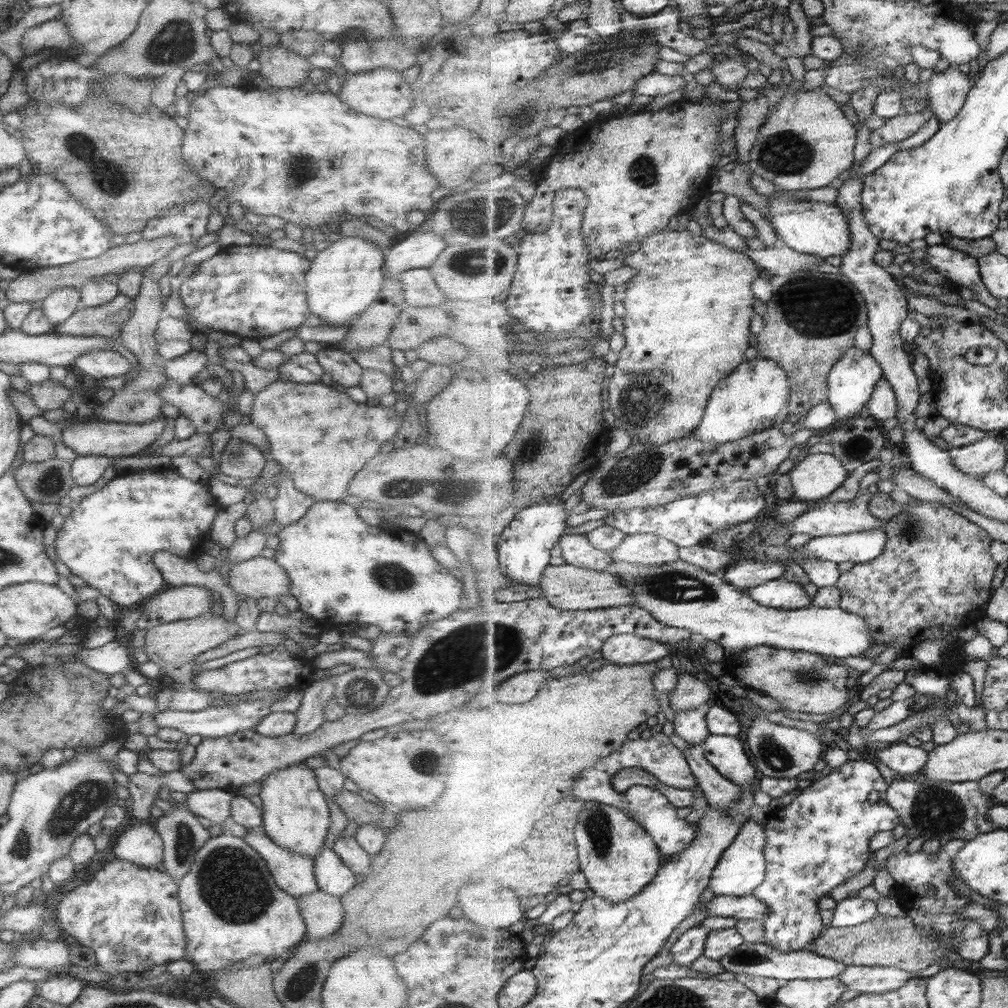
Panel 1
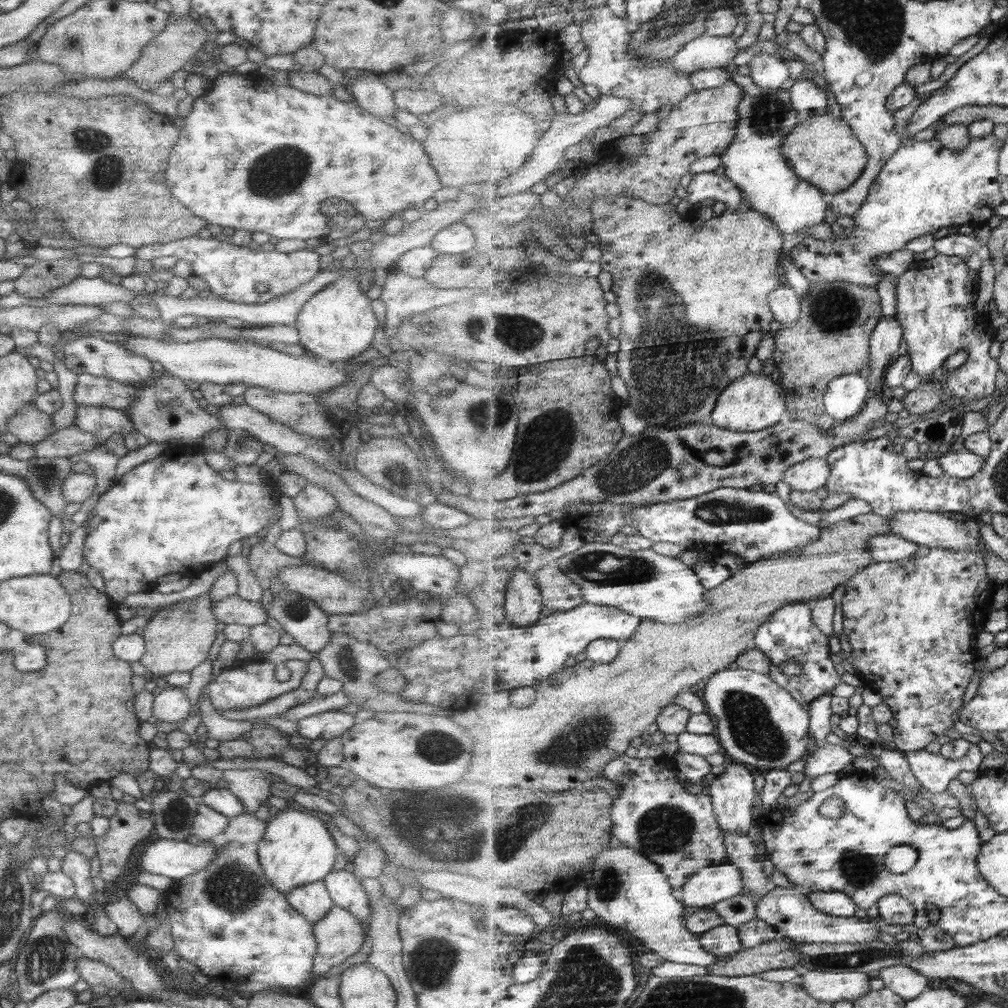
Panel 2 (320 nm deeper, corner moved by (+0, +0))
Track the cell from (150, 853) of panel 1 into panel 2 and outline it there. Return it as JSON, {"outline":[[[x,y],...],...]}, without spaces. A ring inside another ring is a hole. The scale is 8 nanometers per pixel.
{"outline":[[[158,839],[141,855],[141,868],[167,876],[173,882],[203,870],[216,856],[217,845],[193,845],[187,841]]]}

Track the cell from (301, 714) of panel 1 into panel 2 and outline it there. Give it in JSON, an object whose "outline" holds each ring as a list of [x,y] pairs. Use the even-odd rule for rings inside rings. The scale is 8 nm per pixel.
{"outline":[[[259,769],[222,770],[225,788],[241,803],[247,814],[253,814],[271,791],[273,777]]]}

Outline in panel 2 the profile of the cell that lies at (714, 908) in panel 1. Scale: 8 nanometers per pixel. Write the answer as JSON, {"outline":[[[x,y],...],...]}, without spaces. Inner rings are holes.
{"outline":[[[772,887],[764,898],[756,901],[757,916],[778,928],[781,936],[797,943],[863,944],[879,941],[879,926],[875,920],[857,916],[840,917],[817,910],[801,888]]]}

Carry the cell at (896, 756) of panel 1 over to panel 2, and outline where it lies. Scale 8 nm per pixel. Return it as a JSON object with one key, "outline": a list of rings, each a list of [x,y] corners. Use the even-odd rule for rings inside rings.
{"outline":[[[971,746],[969,754],[961,759],[947,759],[940,754],[929,752],[929,750],[919,750],[907,752],[911,768],[914,775],[918,777],[918,782],[922,788],[933,794],[941,794],[947,790],[949,782],[957,778],[963,770],[978,772],[981,770],[984,761],[983,754],[977,746]]]}

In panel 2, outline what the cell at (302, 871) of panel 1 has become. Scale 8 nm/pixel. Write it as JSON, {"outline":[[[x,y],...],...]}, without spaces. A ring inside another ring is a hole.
{"outline":[[[310,882],[286,892],[287,904],[294,908],[309,924],[315,924],[332,907],[324,882]]]}

